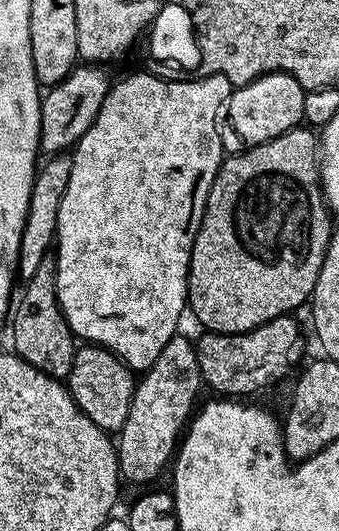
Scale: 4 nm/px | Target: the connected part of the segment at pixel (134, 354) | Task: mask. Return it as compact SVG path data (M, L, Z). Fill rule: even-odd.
M153 72L147 74L130 74L118 83L111 85L104 96L104 104L100 104L100 112L96 120L84 132L84 136L72 150L72 176L68 176L68 188L64 192L64 200L60 200L58 213L58 236L56 239L56 292L58 303L68 320L70 330L75 339L86 344L102 346L111 350L123 364L135 372L146 369L164 352L164 344L172 340L178 333L178 321L182 318L182 310L187 309L186 281L190 271L190 253L194 237L198 231L200 220L204 216L204 208L208 200L208 192L212 188L212 180L222 167L224 151L218 135L218 120L222 107L230 101L232 87L224 76L208 74L195 77L193 80L171 80Z

